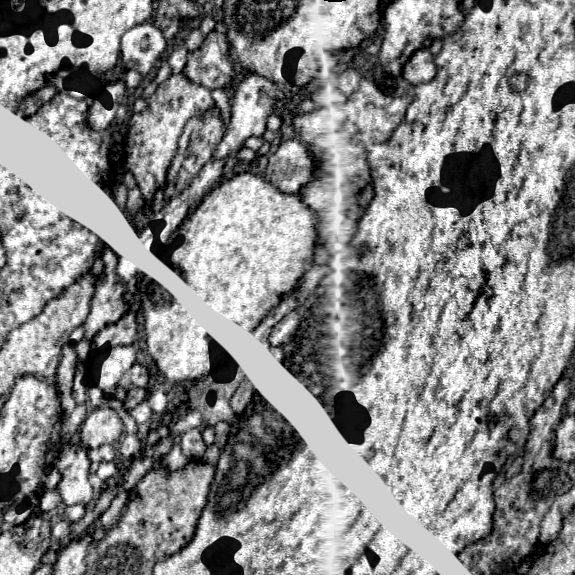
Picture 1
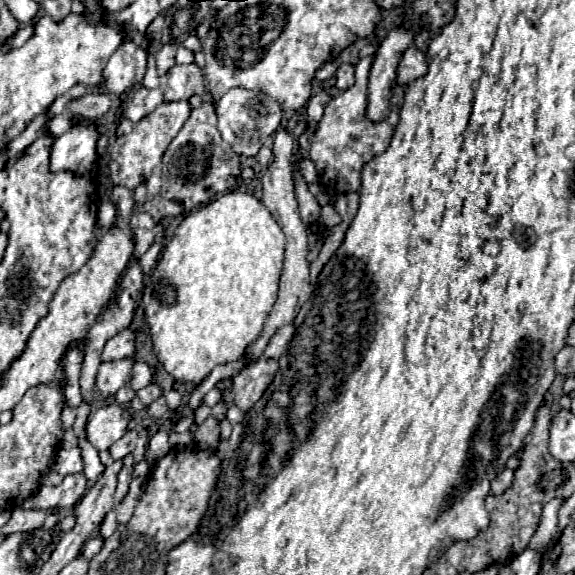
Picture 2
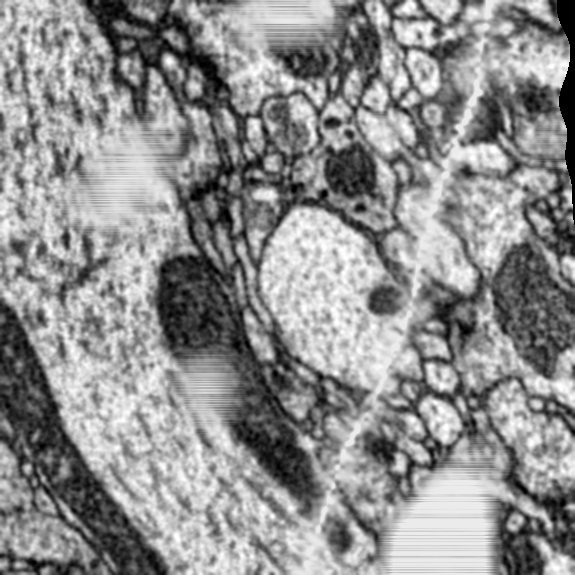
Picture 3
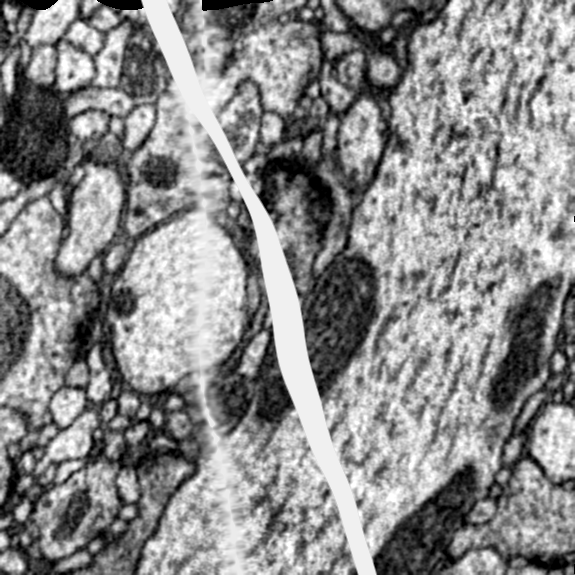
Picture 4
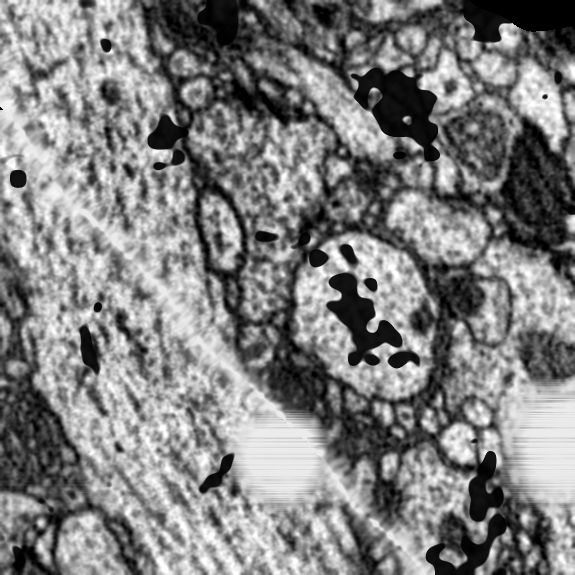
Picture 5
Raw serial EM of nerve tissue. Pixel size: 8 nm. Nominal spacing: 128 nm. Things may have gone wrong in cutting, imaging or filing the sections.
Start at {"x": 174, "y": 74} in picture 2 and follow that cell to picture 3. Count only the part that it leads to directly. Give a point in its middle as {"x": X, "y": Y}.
{"x": 377, "y": 97}

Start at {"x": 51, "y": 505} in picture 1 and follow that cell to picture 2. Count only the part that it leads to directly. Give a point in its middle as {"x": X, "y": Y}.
{"x": 22, "y": 521}

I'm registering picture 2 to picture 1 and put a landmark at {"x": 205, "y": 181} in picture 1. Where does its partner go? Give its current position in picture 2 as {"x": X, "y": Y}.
{"x": 198, "y": 195}

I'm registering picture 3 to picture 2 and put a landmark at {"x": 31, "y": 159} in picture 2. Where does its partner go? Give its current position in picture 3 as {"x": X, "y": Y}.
{"x": 515, "y": 151}

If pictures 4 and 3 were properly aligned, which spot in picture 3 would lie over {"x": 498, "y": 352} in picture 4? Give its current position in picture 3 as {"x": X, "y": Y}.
{"x": 29, "y": 348}

